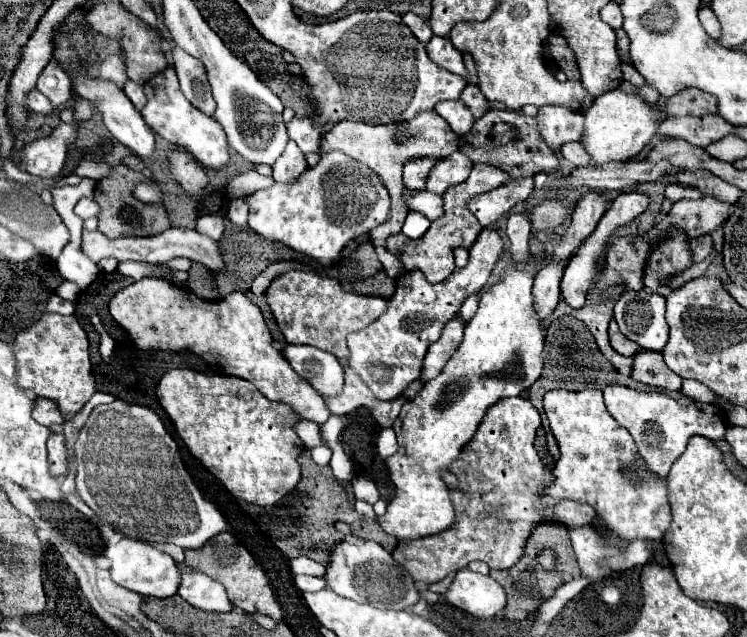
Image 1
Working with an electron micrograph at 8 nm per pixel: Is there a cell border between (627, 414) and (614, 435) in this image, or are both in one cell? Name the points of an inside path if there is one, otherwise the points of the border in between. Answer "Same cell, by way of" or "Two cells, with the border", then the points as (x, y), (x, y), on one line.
Two cells, with the border (603, 391), (603, 401), (608, 412), (616, 420), (618, 426), (625, 428), (632, 435), (637, 453), (645, 464), (645, 469), (653, 477), (667, 479)

